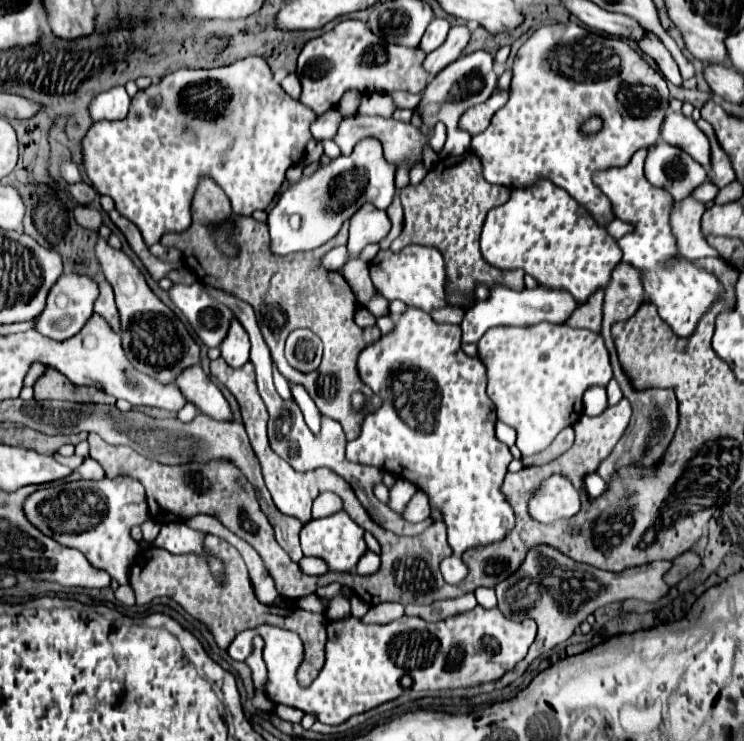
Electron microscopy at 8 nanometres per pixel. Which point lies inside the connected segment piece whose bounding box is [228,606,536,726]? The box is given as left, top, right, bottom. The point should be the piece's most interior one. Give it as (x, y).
(366, 665)

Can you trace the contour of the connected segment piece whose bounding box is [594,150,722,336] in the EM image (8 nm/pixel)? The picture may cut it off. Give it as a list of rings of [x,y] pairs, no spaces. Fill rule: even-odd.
[[[638,150],[628,166],[602,170],[594,176],[594,182],[610,198],[616,218],[634,226],[634,232],[620,238],[618,244],[624,252],[622,260],[644,270],[644,302],[654,302],[660,318],[666,320],[678,336],[688,336],[692,334],[692,328],[696,328],[700,316],[714,304],[716,294],[720,294],[722,288],[712,274],[698,270],[690,260],[678,256],[676,240],[670,230],[672,196],[646,180],[644,158],[646,150]],[[672,256],[676,256],[678,262],[674,268],[666,268],[664,262]]]

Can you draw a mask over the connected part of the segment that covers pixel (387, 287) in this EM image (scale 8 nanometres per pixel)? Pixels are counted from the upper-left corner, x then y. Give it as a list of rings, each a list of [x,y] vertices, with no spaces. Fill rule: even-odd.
[[[410,244],[400,252],[380,250],[370,262],[370,278],[376,290],[388,300],[402,300],[406,306],[416,306],[424,312],[446,306],[446,270],[442,254],[436,248]]]

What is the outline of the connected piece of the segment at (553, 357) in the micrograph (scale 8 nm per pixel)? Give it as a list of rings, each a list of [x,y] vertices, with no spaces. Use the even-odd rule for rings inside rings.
[[[540,322],[526,328],[494,326],[492,330],[484,332],[484,336],[478,340],[478,358],[486,366],[486,392],[496,404],[498,420],[516,430],[516,446],[522,452],[522,456],[530,456],[544,450],[546,446],[550,446],[550,442],[556,438],[560,430],[576,424],[584,414],[582,394],[590,386],[606,386],[612,378],[608,350],[600,334],[586,328],[576,330],[566,324],[560,326],[552,322]]]

